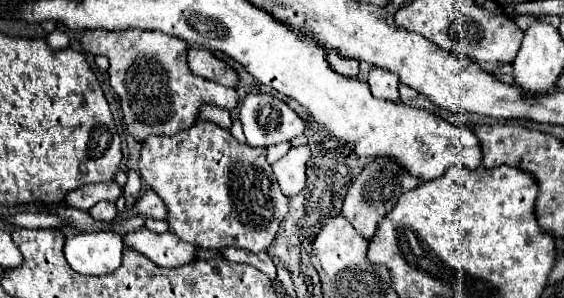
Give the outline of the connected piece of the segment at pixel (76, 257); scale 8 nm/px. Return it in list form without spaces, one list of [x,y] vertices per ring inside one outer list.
[[[78,233],[66,239],[64,257],[82,275],[114,273],[122,263],[124,241],[116,233]]]

